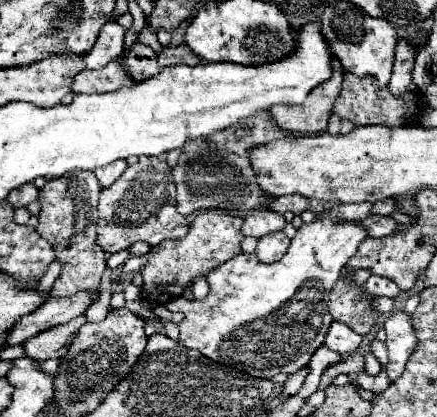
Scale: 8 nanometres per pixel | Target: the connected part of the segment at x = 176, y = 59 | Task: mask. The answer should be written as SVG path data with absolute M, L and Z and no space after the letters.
M179 45L179 47L163 47L163 51L157 55L157 61L161 67L169 67L169 65L199 65L201 61L193 55L191 49L187 49L187 45Z

